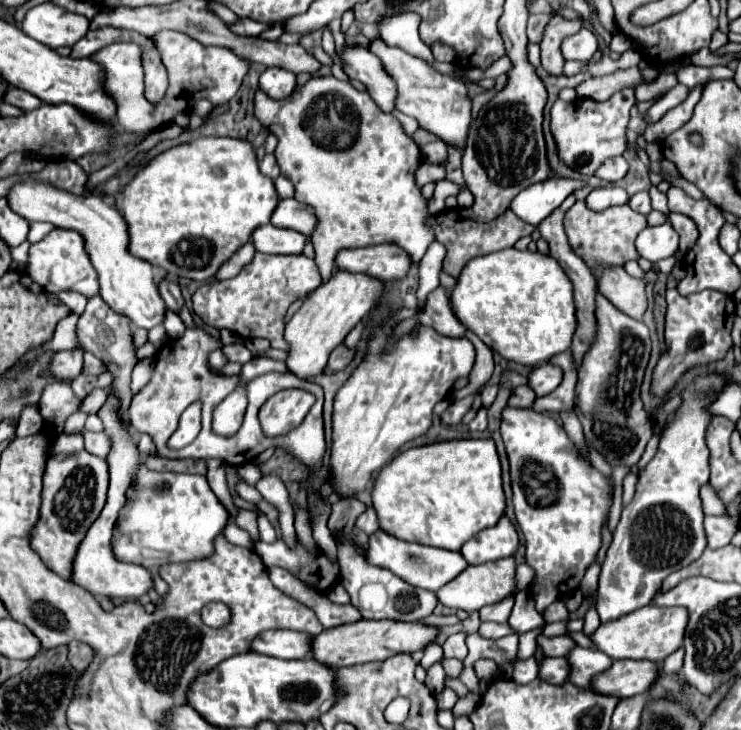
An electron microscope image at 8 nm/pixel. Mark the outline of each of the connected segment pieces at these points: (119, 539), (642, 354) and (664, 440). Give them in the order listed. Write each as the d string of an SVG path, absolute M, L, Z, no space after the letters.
M138 464L132 486L126 490L126 504L120 510L112 548L120 562L156 570L170 562L190 562L214 552L214 538L228 524L228 510L210 490L206 476L154 472Z
M596 292L596 334L594 344L584 354L578 368L576 416L582 422L584 436L608 462L636 464L652 438L650 414L644 410L640 384L650 360L650 332L640 320L628 318L600 292Z
M708 374L696 378L680 392L682 404L674 420L664 428L654 458L640 472L634 500L622 510L620 524L608 548L598 586L598 614L602 622L650 604L668 574L692 564L704 552L704 514L698 488L710 476L706 430L714 414L708 408L716 400L714 394L722 392L724 386L724 374Z

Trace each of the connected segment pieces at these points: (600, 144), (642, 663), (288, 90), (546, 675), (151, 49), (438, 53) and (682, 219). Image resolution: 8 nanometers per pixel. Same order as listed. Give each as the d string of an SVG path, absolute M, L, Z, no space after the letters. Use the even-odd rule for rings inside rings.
M624 88L618 90L612 98L606 102L594 102L590 98L578 98L574 102L564 102L558 100L552 106L552 134L558 144L558 152L562 160L576 168L578 172L592 176L598 166L610 158L610 156L620 156L624 154L628 140L626 140L626 128L630 120L630 108L634 106L634 88Z
M614 660L610 670L606 670L606 674L598 674L590 688L616 698L642 694L656 680L658 668L660 664L650 660Z
M266 68L260 76L260 88L274 100L288 98L296 86L296 74L282 68Z
M542 658L538 664L538 678L552 684L564 684L568 680L570 666L566 658Z
M152 38L148 40L138 40L138 44L144 48L144 72L148 76L144 76L144 94L150 100L150 104L158 104L162 102L164 94L166 94L166 86L168 86L168 76L166 76L166 68L160 60L160 52L156 50Z
M436 42L434 46L430 46L430 50L434 54L434 60L438 60L438 62L454 62L456 60L456 50L442 42Z
M670 212L668 220L674 226L674 230L680 234L680 250L688 252L696 244L699 237L696 222L690 216L684 216L678 212Z

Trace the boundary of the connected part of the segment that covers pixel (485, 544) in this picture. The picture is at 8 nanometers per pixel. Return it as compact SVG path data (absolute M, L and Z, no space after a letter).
M502 516L496 526L490 526L470 538L460 552L468 560L468 564L482 564L514 556L518 542L520 538L514 524L508 520L508 516Z

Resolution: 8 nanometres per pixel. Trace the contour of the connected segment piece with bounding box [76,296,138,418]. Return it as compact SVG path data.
M100 296L90 298L88 306L86 306L86 310L80 316L80 322L76 326L76 336L78 336L78 344L86 352L92 352L96 358L100 358L108 366L110 374L114 376L114 380L110 384L110 390L118 398L118 414L124 418L126 410L130 406L130 398L132 398L132 392L130 392L130 372L132 372L134 364L138 362L136 350L134 350L134 344L132 344L132 336L130 336L130 322L128 322L128 318L122 318L120 314L114 314L110 310L110 306Z

